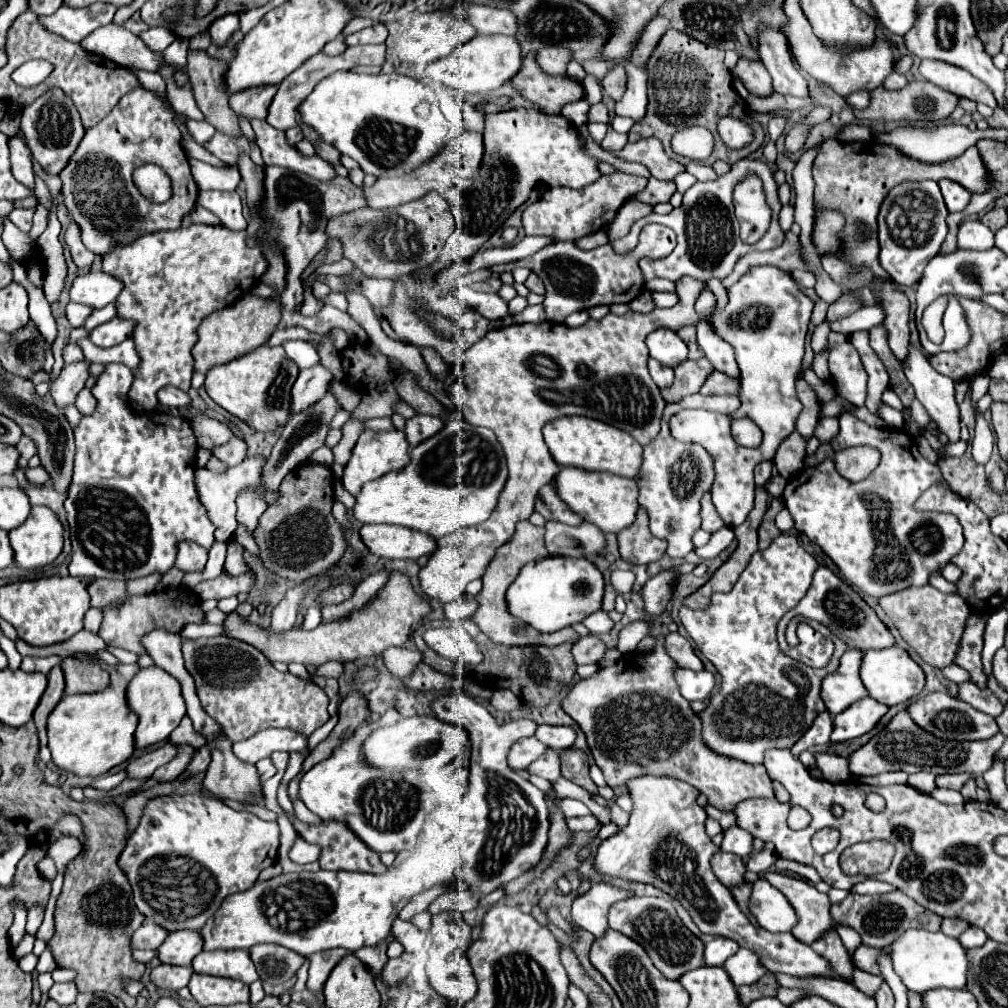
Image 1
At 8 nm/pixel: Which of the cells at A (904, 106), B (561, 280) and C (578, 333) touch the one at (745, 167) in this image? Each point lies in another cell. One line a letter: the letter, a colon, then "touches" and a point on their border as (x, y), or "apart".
A: apart
B: touches (647, 257)
C: touches (691, 278)

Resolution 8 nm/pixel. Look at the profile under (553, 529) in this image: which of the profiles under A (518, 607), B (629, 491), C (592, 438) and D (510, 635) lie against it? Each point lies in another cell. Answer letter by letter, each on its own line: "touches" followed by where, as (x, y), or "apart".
A: touches (570, 556)
B: touches (595, 526)
C: apart
D: touches (544, 542)

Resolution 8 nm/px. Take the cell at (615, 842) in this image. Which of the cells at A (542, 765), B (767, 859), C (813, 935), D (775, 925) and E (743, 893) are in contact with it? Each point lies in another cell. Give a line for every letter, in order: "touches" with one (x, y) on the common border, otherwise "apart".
A: apart
B: apart
C: touches (800, 940)
D: touches (771, 931)
E: touches (741, 909)

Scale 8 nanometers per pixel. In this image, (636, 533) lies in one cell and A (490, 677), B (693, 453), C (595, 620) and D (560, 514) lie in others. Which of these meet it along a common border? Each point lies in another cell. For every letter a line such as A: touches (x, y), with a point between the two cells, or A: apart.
A: apart
B: touches (651, 531)
C: apart
D: apart

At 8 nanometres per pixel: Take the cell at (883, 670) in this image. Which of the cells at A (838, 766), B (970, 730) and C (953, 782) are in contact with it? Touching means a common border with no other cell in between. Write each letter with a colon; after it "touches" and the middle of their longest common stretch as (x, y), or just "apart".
A: apart
B: touches (914, 698)
C: apart

